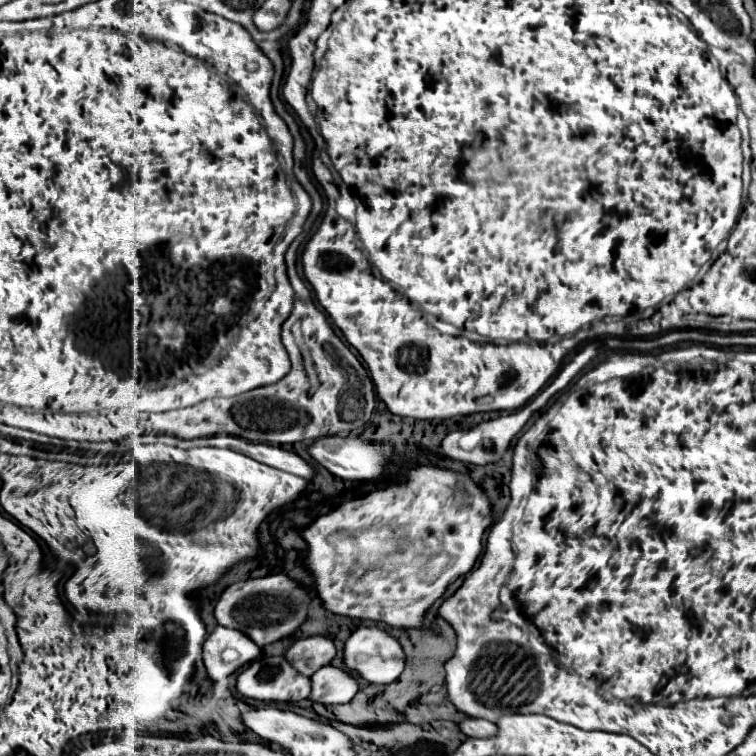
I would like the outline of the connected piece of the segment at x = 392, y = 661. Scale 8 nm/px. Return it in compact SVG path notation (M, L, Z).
M369 625L369 627L359 627L345 643L343 649L343 661L351 671L357 671L365 681L369 683L377 683L377 685L387 685L399 679L399 675L405 669L405 651L399 645L399 641L385 629L385 627L377 627L377 625Z

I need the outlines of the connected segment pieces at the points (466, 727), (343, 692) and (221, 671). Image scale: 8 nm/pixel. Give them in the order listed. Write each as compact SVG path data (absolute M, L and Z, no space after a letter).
M465 719L463 723L459 723L459 727L469 737L493 737L499 731L495 723L485 719Z
M325 665L317 673L313 673L311 679L313 679L311 699L323 705L349 703L361 689L359 681L343 667Z
M215 627L215 631L207 637L207 641L203 645L203 661L205 661L207 673L217 685L227 683L229 675L233 675L237 669L251 663L259 655L261 655L261 647L257 643L253 643L245 633L241 633L237 629L227 629L227 627Z

